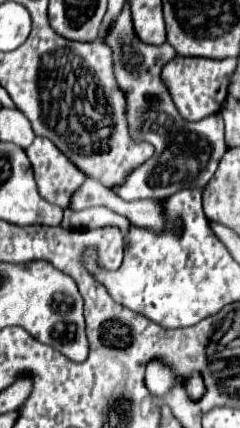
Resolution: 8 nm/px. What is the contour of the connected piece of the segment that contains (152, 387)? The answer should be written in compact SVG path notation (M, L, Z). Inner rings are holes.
M151 360L147 364L145 386L149 388L151 394L163 398L165 394L169 394L173 390L175 384L177 384L177 376L169 364L165 364L161 360Z

